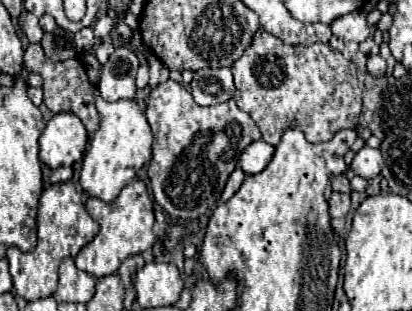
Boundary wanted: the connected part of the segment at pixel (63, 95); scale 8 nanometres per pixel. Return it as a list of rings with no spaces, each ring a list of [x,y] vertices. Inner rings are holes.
[[[31,43],[31,45],[27,45],[25,55],[23,55],[23,67],[25,67],[25,71],[35,71],[43,77],[43,103],[53,113],[73,113],[83,121],[89,135],[93,135],[97,131],[99,113],[97,113],[95,103],[93,103],[93,93],[95,93],[97,83],[99,83],[101,63],[95,59],[95,55],[81,53],[69,61],[53,63],[45,57],[41,45]]]

